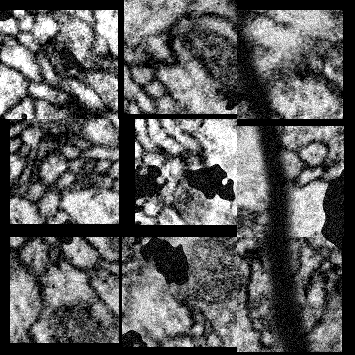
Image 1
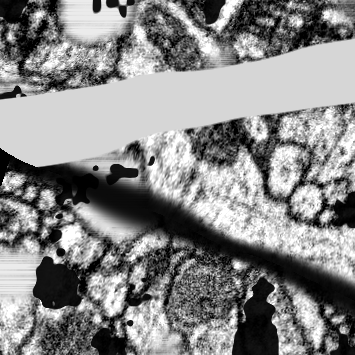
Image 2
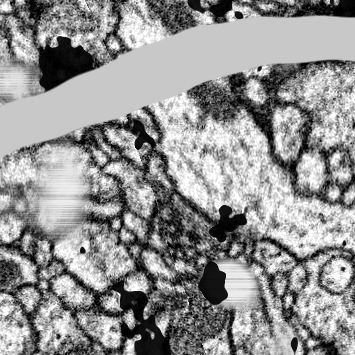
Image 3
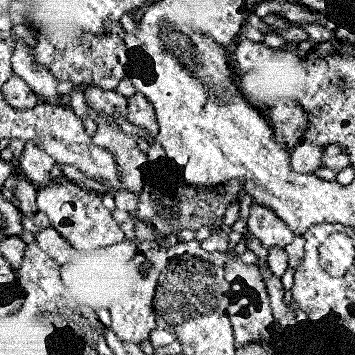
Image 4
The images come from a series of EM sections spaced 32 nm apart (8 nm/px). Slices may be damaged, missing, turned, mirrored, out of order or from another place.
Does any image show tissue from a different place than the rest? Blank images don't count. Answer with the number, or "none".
none

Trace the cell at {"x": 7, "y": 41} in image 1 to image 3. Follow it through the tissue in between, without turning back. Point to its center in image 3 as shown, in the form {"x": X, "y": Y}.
{"x": 24, "y": 46}

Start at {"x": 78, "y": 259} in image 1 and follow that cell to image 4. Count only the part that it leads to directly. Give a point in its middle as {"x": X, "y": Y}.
{"x": 56, "y": 247}

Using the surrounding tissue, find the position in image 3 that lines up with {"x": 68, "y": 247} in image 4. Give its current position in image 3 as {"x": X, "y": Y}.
{"x": 81, "y": 286}

